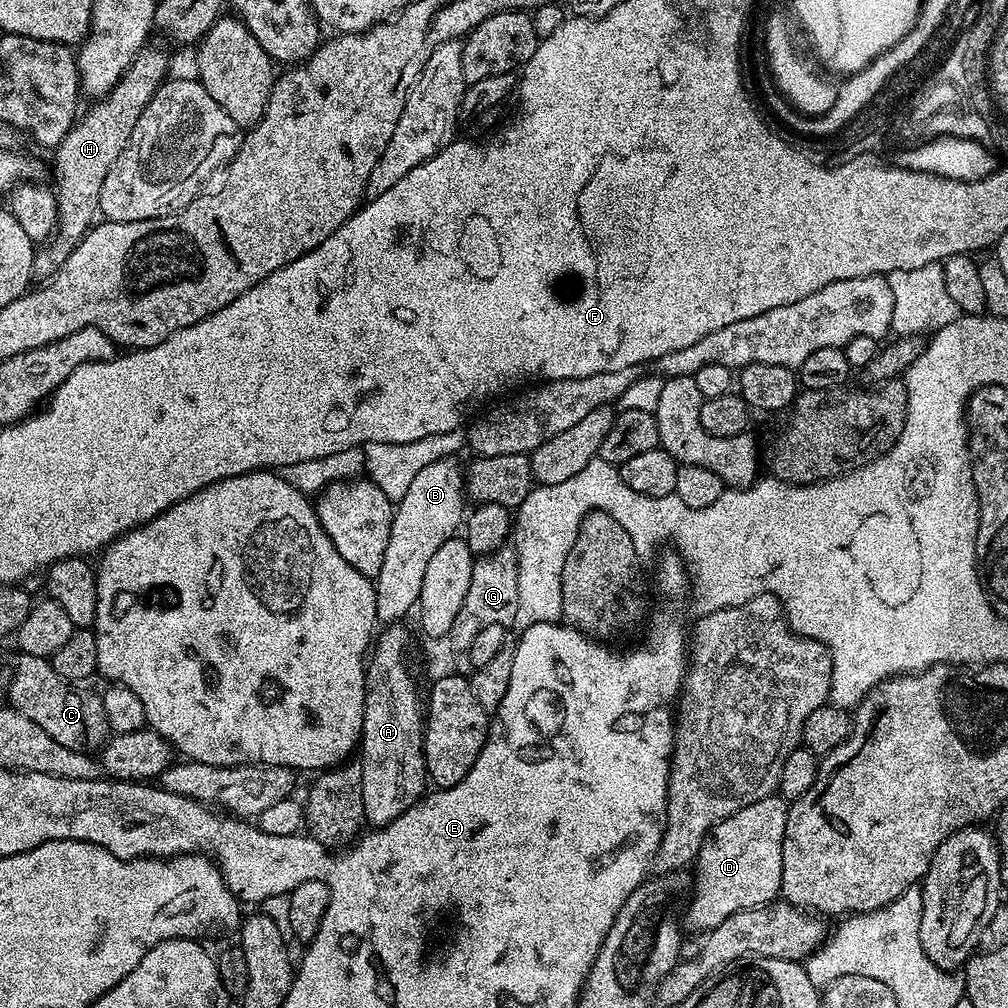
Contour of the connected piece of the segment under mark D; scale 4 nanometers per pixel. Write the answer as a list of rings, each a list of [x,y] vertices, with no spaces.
[[[773,794],[712,827],[694,861],[694,891],[686,908],[687,923],[689,920],[696,928],[711,930],[738,910],[761,908],[780,896],[782,842],[789,807],[787,799]]]

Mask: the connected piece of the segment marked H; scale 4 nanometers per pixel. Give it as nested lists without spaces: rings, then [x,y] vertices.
[[[146,46],[130,62],[126,74],[106,95],[99,97],[88,113],[81,115],[72,129],[62,138],[62,142],[54,149],[56,156],[56,186],[54,193],[57,202],[56,231],[43,246],[36,248],[34,254],[33,273],[37,277],[50,278],[70,258],[72,251],[82,242],[82,238],[93,227],[94,219],[100,211],[100,195],[102,182],[106,182],[106,174],[110,174],[110,166],[120,156],[120,151],[128,144],[130,134],[150,98],[164,83],[168,76],[169,53],[160,48]]]

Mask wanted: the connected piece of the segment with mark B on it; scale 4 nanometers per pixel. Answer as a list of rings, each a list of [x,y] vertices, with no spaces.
[[[455,457],[439,459],[426,466],[410,482],[410,487],[406,490],[401,500],[397,501],[393,511],[390,539],[386,544],[385,557],[382,560],[382,569],[374,578],[373,588],[375,590],[375,612],[379,623],[399,623],[404,616],[412,609],[417,607],[422,590],[422,580],[425,578],[426,566],[432,559],[432,555],[448,539],[455,537],[457,530],[463,525],[466,514],[465,493],[465,471],[463,465],[460,466]]]

